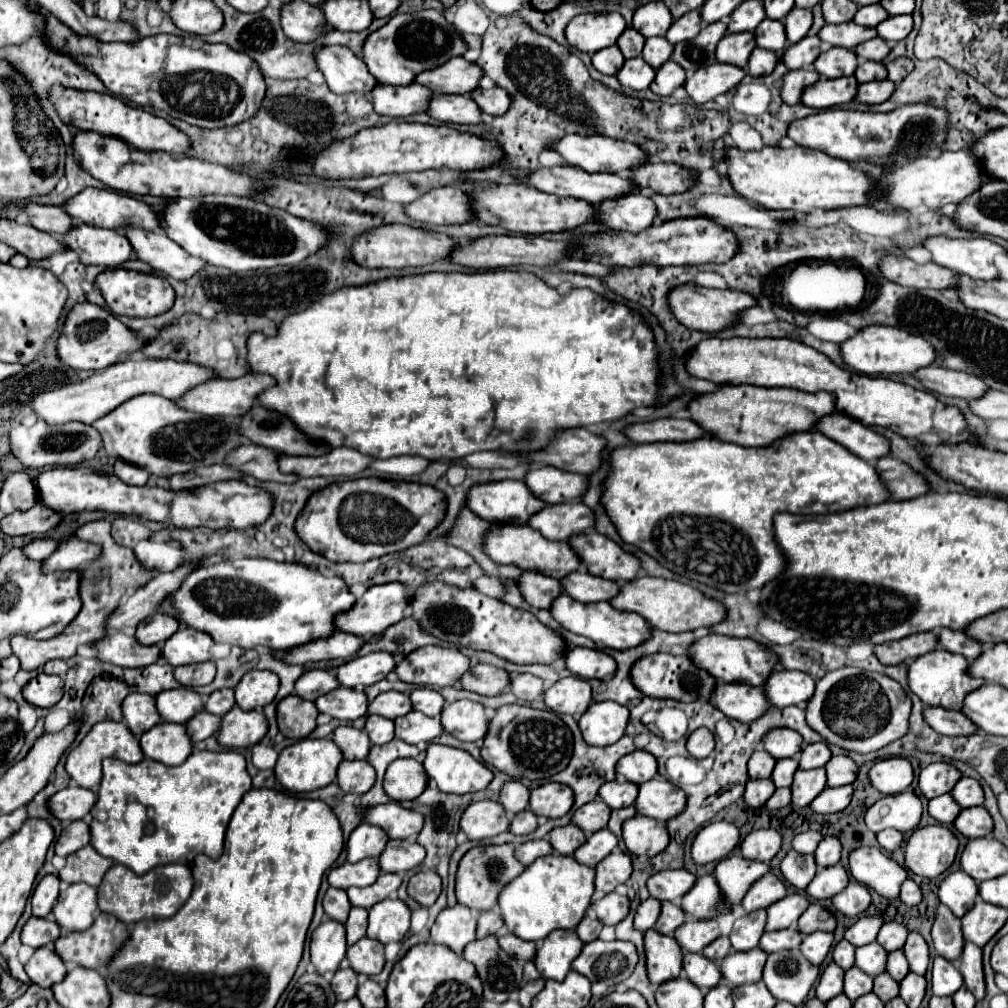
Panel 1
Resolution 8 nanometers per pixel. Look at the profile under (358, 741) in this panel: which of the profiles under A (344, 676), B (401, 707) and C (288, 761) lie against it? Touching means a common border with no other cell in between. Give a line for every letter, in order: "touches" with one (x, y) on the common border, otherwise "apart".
A: apart
B: apart
C: touches (338, 746)

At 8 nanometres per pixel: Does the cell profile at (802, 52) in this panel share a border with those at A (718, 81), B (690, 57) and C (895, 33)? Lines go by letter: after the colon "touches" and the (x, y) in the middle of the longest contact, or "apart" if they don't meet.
A: apart
B: apart
C: apart

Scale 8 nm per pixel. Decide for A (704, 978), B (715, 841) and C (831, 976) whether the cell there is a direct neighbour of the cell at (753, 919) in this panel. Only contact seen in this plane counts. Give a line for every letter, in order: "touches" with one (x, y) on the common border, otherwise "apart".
A: apart
B: apart
C: apart

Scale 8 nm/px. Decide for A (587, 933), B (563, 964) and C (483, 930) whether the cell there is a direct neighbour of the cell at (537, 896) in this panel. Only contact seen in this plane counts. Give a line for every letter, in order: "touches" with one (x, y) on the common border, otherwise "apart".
A: touches (581, 920)
B: touches (556, 929)
C: touches (500, 916)

